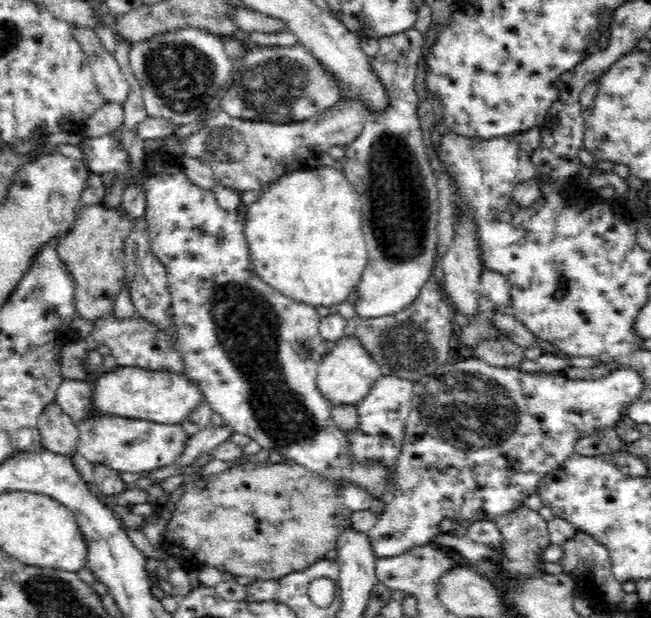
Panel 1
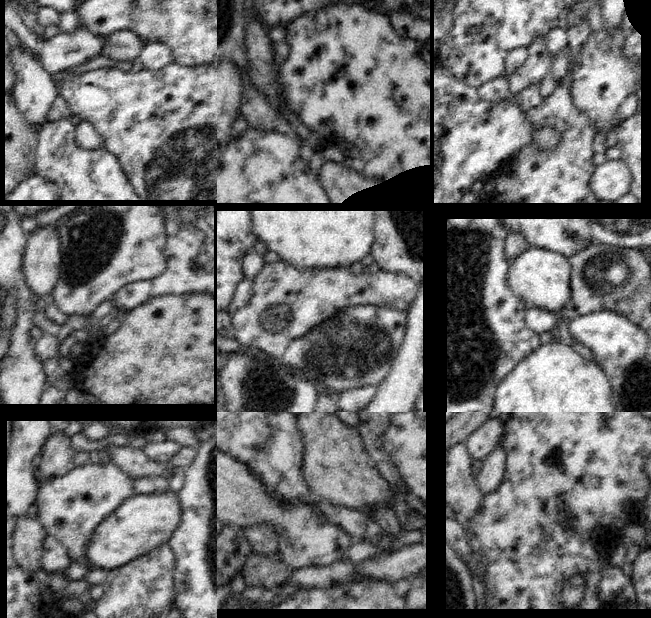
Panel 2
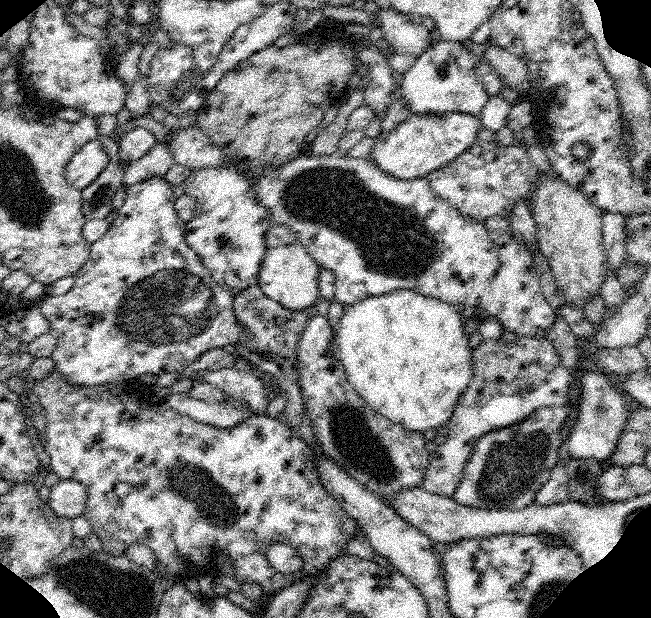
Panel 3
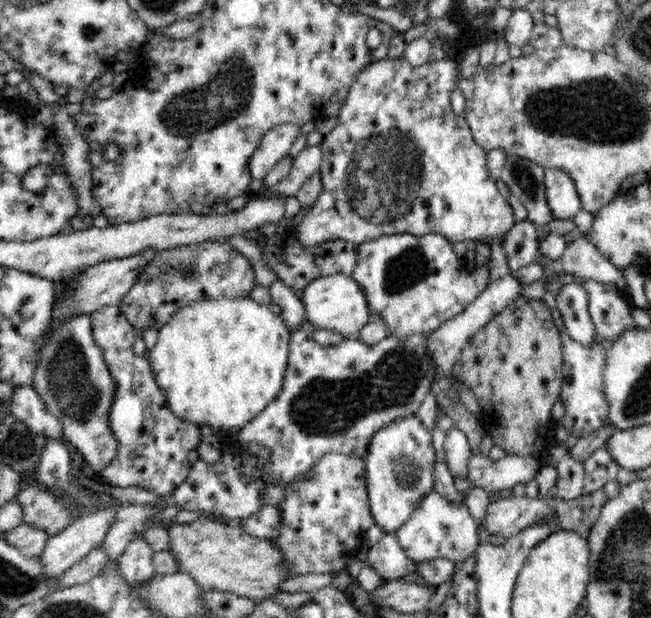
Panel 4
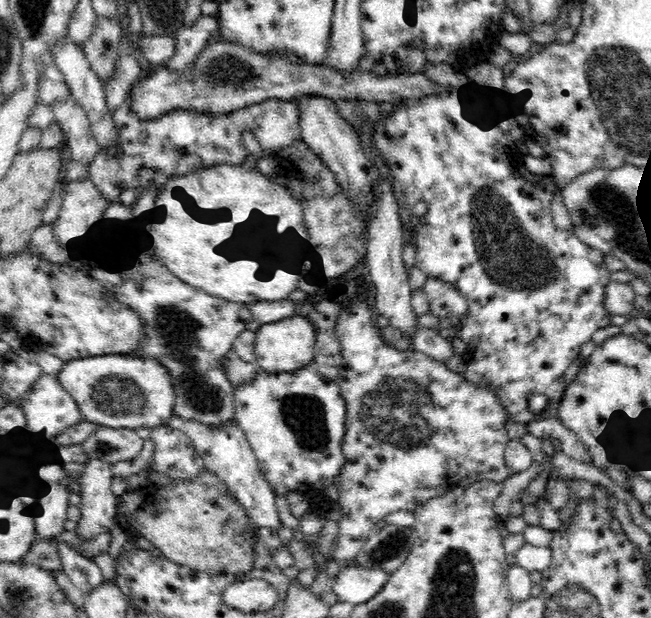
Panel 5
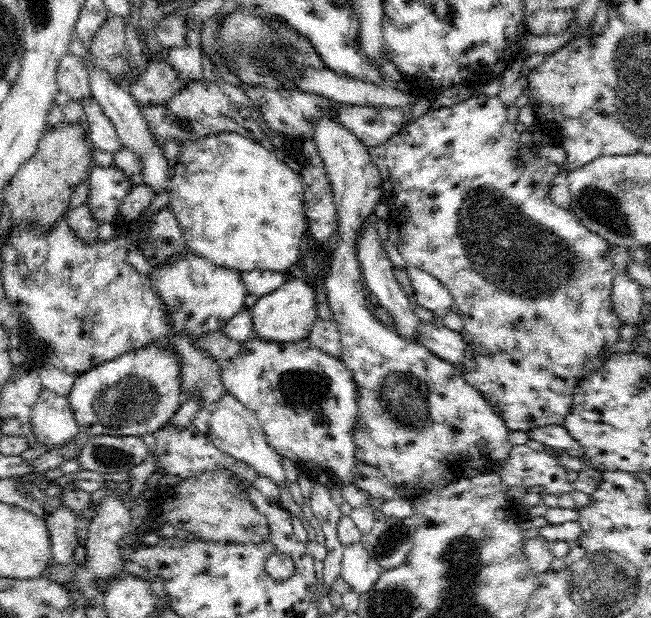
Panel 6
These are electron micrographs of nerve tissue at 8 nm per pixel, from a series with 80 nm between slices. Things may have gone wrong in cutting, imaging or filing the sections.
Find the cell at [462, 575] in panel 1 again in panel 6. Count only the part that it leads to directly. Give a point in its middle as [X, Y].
[359, 572]

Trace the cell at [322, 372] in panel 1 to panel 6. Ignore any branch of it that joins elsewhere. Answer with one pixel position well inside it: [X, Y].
[286, 315]

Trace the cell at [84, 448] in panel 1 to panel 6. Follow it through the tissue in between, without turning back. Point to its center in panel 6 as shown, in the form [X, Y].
[53, 421]

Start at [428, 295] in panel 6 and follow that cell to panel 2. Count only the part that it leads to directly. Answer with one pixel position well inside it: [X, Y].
[492, 474]

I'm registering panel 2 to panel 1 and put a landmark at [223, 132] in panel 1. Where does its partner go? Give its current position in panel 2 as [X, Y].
[278, 328]

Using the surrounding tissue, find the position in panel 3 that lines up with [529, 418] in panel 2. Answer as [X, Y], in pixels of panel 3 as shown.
[155, 420]

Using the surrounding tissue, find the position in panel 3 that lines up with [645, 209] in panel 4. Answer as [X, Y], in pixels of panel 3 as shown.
[61, 83]

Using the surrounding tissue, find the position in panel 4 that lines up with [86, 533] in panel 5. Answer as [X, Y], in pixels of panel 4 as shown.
[553, 478]

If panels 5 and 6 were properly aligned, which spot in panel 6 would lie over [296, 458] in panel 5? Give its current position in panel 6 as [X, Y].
[304, 434]

